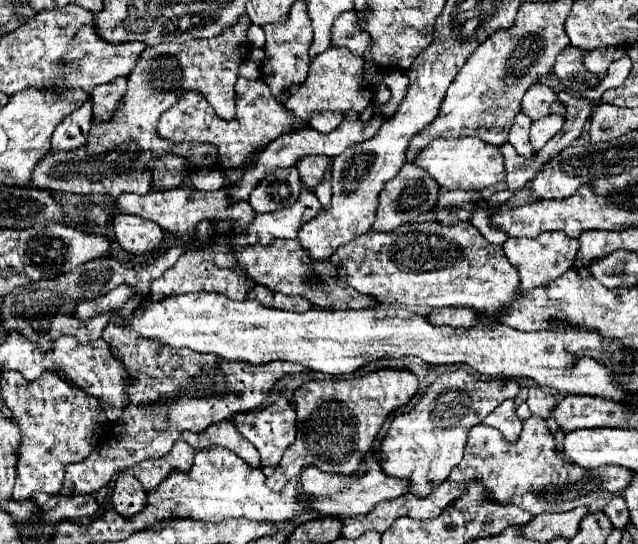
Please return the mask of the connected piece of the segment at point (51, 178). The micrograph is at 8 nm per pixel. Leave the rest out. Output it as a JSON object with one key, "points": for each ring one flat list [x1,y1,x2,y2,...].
{"points":[[242,16,238,24,226,28,226,32,214,38,200,38,184,44,170,42,146,46,146,50,138,58,138,64,130,72,128,90,118,104,118,112,106,122,92,122,88,142,82,148,68,152,50,152,50,156,44,156,40,164,34,166,30,184,36,188,76,194,146,194,152,190,152,172,148,170,148,164,158,156,182,156,186,158,186,164,190,164,190,172,212,168,216,164,216,148,212,144,174,144,162,140,156,134,156,122,188,92,200,92,219,118,234,119,234,84,238,78,238,66,248,58,248,52,252,48,246,38,248,26,250,18]]}

